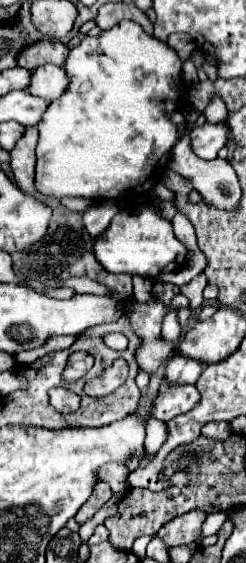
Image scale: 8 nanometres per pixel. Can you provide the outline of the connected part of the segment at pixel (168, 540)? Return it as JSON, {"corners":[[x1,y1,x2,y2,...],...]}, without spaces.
{"corners":[[189,511,187,515,179,515,171,519,171,523,165,523,155,537,159,537,167,547,177,547,177,545,187,545,193,543,201,535,201,525,205,521,207,513,205,511]]}

